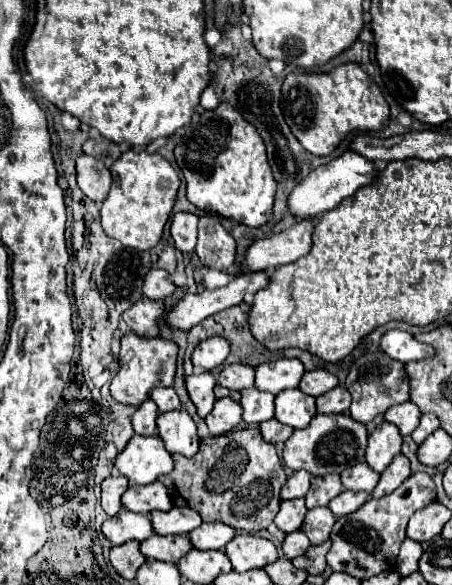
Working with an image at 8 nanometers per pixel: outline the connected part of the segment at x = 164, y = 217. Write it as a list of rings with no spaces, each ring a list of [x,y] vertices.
[[[128,150],[112,164],[110,172],[112,172],[112,188],[100,208],[104,232],[120,240],[128,248],[136,250],[154,248],[162,238],[164,224],[172,214],[172,206],[180,186],[176,170],[158,152],[146,154],[144,150],[142,152]]]

